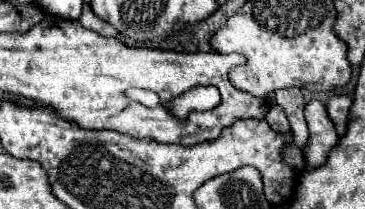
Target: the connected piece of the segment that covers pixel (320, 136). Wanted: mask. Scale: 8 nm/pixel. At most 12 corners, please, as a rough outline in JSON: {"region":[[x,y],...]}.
{"region":[[321,101],[305,105],[307,167],[325,163],[339,135]]}

